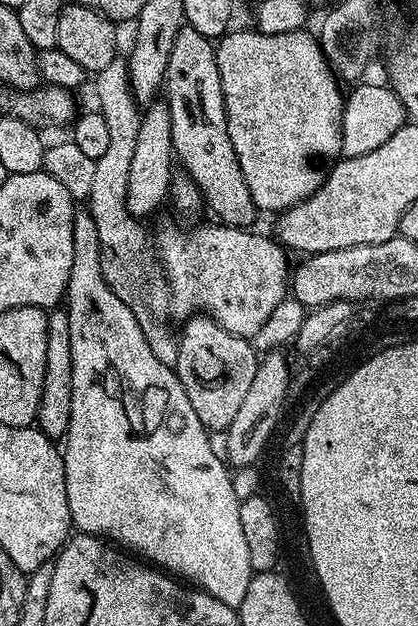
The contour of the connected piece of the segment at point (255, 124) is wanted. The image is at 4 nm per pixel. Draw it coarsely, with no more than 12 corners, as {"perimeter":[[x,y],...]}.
{"perimeter":[[231,29],[214,55],[259,211],[300,204],[342,153],[321,41]]}

